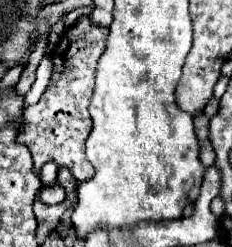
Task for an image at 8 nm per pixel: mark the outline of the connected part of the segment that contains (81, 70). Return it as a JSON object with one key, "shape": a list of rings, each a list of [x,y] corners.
{"shape":[[[80,16],[74,26],[70,26],[52,52],[52,78],[42,94],[40,102],[24,110],[26,130],[20,134],[20,140],[30,148],[34,158],[34,168],[40,170],[46,162],[56,162],[60,168],[68,168],[78,182],[92,178],[94,170],[84,154],[84,142],[92,130],[92,118],[88,104],[94,90],[96,62],[104,52],[104,42],[108,28],[94,24],[88,16]]]}

